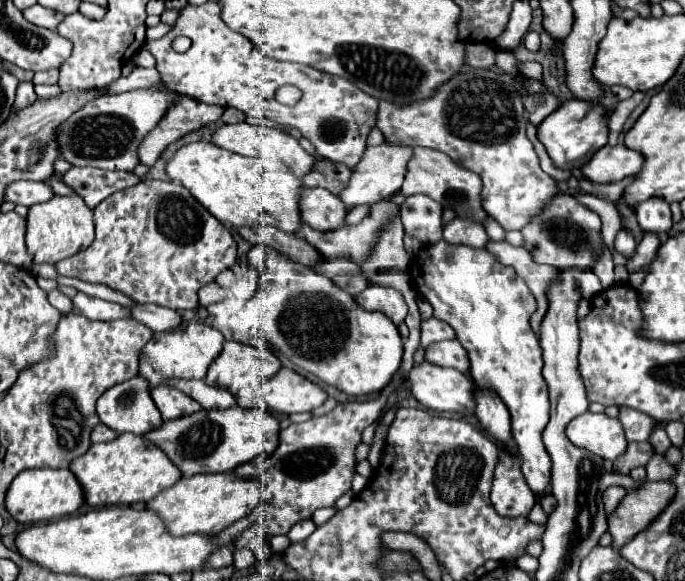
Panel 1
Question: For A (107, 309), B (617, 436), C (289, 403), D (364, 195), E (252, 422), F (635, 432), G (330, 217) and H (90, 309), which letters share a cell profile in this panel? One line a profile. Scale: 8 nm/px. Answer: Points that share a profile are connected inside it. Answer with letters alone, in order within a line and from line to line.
A H
B
C
D
E
F
G

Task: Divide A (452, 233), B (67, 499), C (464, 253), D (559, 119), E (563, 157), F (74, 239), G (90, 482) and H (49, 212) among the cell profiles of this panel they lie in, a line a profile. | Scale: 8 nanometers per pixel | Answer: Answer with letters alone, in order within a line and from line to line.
A
B
C
D E
F H
G

